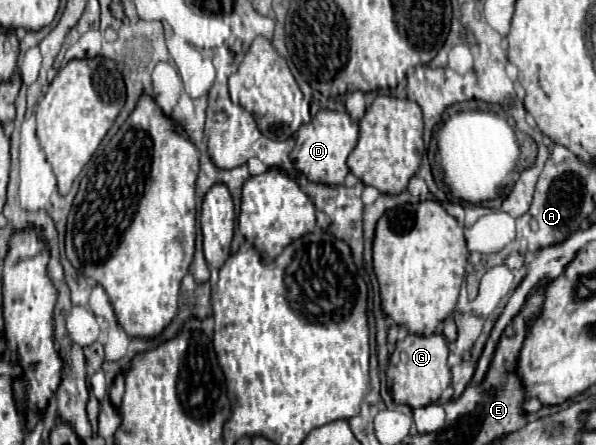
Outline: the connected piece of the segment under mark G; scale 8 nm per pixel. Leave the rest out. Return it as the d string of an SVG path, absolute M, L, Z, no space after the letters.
M408 334L404 342L398 342L396 350L390 356L390 364L386 370L388 386L392 382L390 394L394 402L406 404L410 408L422 408L422 406L438 402L442 392L448 388L452 380L446 358L448 358L448 342L442 334L432 334L432 336Z

